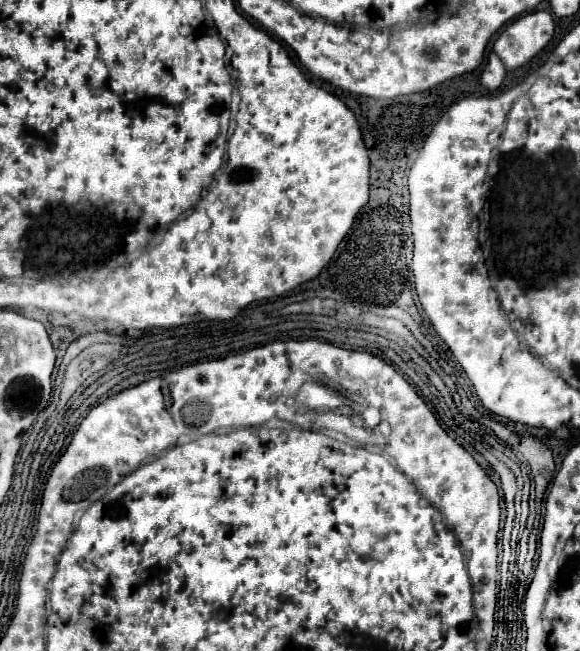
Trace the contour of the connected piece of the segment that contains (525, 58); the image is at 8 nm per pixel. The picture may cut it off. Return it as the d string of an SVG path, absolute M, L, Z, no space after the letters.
M532 11L522 17L518 17L514 23L510 23L500 37L494 41L494 53L502 59L506 71L514 71L522 65L526 65L534 55L538 55L552 39L554 35L554 19L548 11Z

